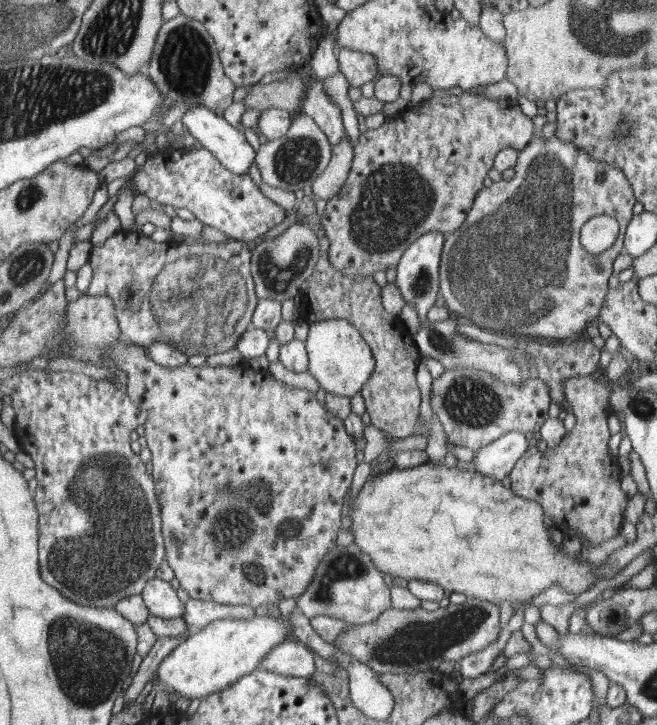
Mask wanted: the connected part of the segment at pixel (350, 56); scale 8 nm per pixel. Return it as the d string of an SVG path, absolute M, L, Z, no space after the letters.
M341 47L337 58L339 70L342 70L350 86L360 88L366 82L375 81L380 75L374 55Z

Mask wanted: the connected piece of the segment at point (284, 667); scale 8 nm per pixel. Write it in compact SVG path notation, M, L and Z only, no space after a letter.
M285 641L274 646L271 652L262 660L260 670L281 674L281 676L296 676L306 678L315 674L314 652L302 642Z

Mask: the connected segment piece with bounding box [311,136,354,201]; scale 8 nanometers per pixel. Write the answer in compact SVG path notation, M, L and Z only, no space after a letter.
M344 136L336 145L332 146L331 159L328 166L311 185L314 195L316 195L316 200L323 199L328 201L340 191L340 188L343 188L353 168L353 145L350 143L350 139Z

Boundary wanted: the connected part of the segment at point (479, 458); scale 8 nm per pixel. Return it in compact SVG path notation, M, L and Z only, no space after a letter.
M510 431L500 439L474 452L472 461L475 470L501 482L517 466L517 461L530 450L526 435Z

